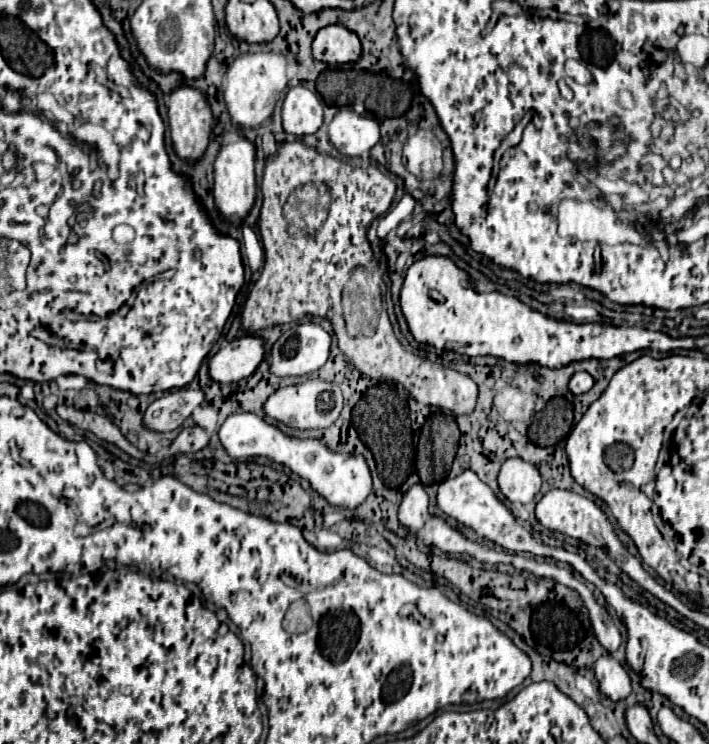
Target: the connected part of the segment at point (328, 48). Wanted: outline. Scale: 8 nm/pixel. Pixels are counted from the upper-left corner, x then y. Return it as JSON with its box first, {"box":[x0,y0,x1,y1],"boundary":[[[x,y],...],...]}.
{"box":[313,24,361,64],"boundary":[[[331,24],[321,28],[313,40],[315,60],[327,62],[327,64],[355,62],[359,54],[361,54],[361,42],[357,34],[347,30],[341,24]]]}

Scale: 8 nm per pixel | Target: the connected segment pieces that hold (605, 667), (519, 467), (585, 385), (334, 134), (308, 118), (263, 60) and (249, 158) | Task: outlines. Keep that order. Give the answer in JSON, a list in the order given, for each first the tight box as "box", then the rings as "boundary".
[{"box":[595,654,631,702],"boundary":[[[603,654],[595,662],[595,676],[599,680],[599,690],[613,702],[623,700],[631,694],[631,678],[629,672],[611,656]]]},{"box":[499,458,543,502],"boundary":[[[507,458],[499,470],[499,488],[509,502],[531,502],[541,490],[543,478],[535,464],[521,458]]]},{"box":[569,372,595,395],"boundary":[[[575,372],[569,381],[569,390],[574,395],[579,395],[591,390],[593,384],[595,384],[595,380],[593,380],[593,376],[589,372]]]},{"box":[329,108,379,156],"boundary":[[[341,108],[329,124],[331,144],[345,156],[361,156],[379,142],[379,122],[357,114],[353,108]]]},{"box":[283,86,323,136],"boundary":[[[295,86],[283,100],[283,128],[295,136],[313,134],[323,124],[323,100],[317,92]]]},{"box":[225,52,289,128],"boundary":[[[245,52],[235,58],[225,74],[225,104],[233,124],[257,128],[273,114],[275,102],[287,88],[287,64],[289,58],[281,52]]]},{"box":[213,138,255,222],"boundary":[[[237,138],[231,144],[223,144],[215,158],[215,186],[213,196],[219,212],[229,222],[241,222],[255,202],[255,146],[247,138]]]}]

